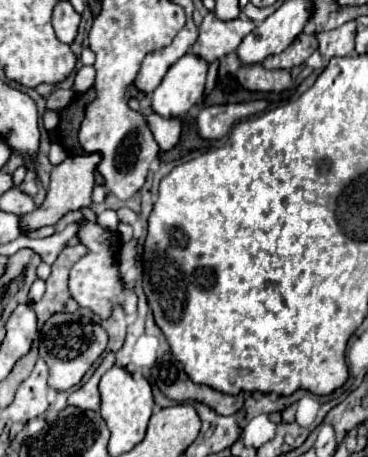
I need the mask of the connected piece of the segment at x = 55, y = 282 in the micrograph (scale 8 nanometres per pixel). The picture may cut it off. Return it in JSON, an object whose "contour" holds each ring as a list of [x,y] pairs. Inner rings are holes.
{"contour":[[[83,244],[77,246],[67,246],[59,258],[53,264],[51,276],[45,280],[47,290],[43,294],[43,298],[39,302],[31,302],[31,310],[35,310],[37,316],[37,324],[43,324],[49,316],[53,316],[55,312],[75,312],[79,306],[73,300],[73,296],[69,294],[67,288],[67,280],[69,280],[69,270],[71,266],[83,258],[83,254],[87,254],[87,248]]]}

